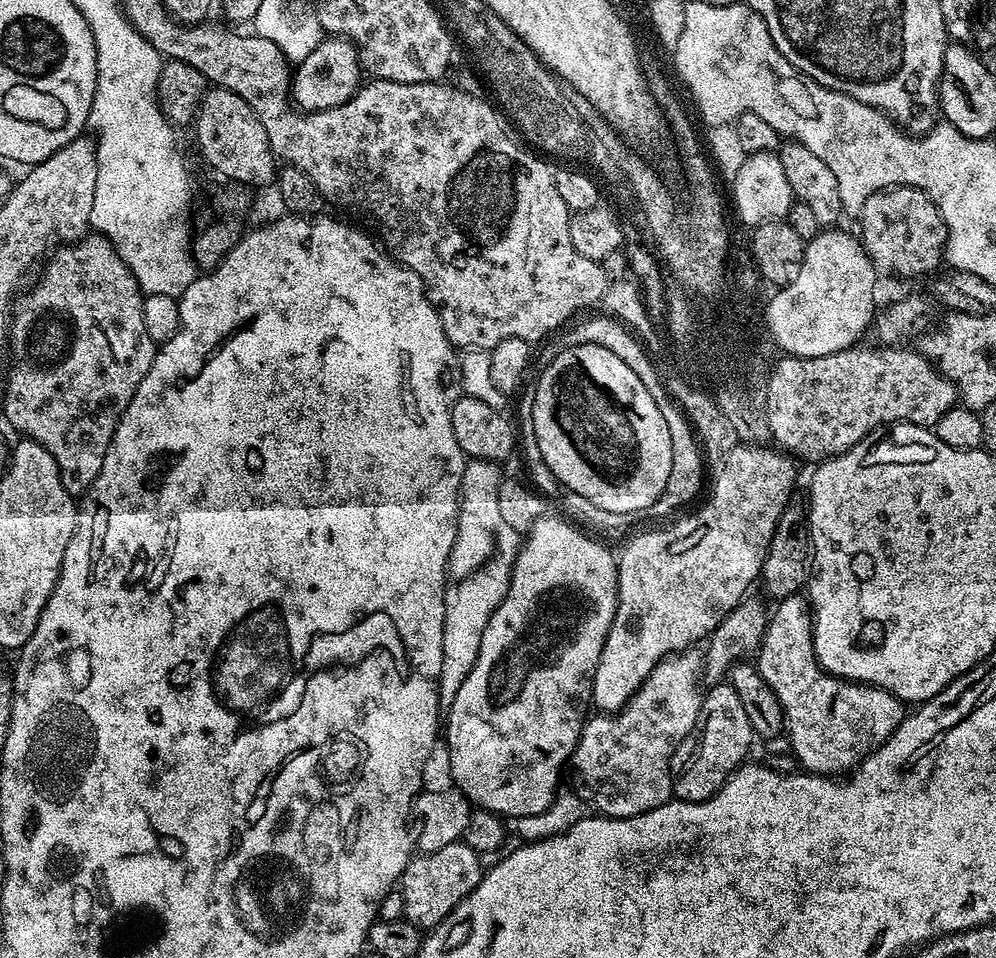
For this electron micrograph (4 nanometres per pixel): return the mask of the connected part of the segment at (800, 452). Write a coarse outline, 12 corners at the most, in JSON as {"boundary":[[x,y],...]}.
{"boundary":[[853,346],[771,367],[771,439],[823,462],[956,385],[923,352]]}

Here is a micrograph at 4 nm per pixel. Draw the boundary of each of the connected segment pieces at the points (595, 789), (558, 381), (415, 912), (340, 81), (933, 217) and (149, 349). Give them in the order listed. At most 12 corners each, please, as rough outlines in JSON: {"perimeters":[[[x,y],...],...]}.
{"perimeters":[[[668,656],[572,751],[571,791],[621,820],[673,799],[702,656]],[[573,343],[530,401],[542,458],[613,517],[666,490],[650,394]],[[463,842],[413,855],[398,881],[403,919],[442,924],[480,885]],[[325,37],[293,71],[303,112],[344,105],[362,69],[352,42]],[[922,190],[866,198],[859,239],[877,273],[924,276],[948,228]],[[85,234],[15,301],[4,416],[87,493],[158,345]]]}

